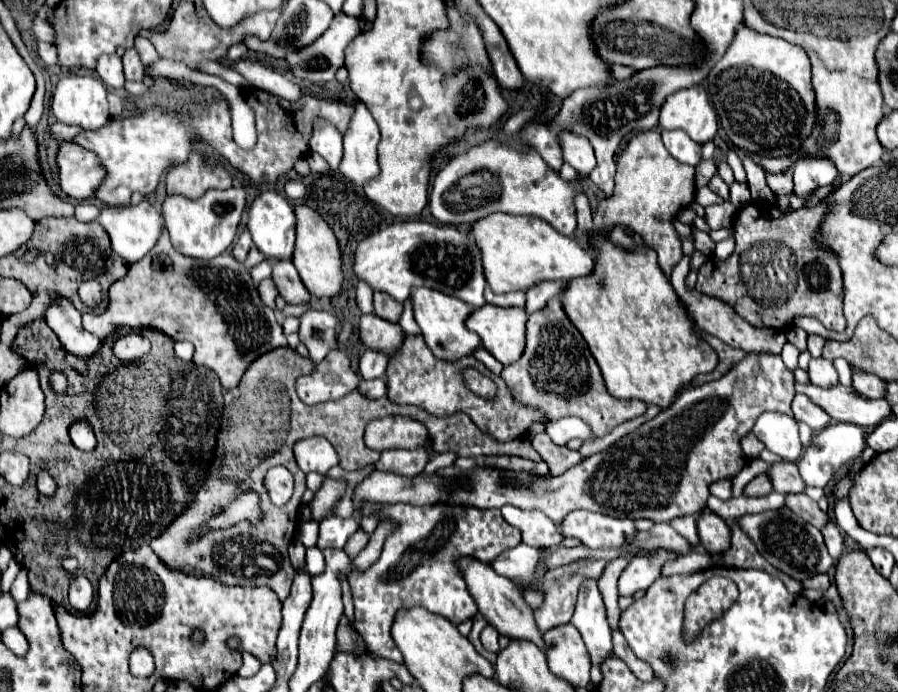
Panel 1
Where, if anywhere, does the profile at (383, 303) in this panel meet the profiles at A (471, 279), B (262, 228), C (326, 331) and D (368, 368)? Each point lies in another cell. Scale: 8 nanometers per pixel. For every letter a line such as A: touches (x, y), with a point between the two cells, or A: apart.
A: touches (388, 294)
B: apart
C: apart
D: apart

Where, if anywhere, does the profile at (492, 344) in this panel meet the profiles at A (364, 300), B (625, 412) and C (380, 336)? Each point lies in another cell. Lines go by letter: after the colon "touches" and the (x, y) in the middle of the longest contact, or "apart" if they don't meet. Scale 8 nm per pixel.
A: apart
B: touches (525, 342)
C: apart

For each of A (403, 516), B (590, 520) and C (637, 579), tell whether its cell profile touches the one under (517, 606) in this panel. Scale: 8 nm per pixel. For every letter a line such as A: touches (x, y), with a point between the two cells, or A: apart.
A: touches (464, 578)
B: apart
C: apart

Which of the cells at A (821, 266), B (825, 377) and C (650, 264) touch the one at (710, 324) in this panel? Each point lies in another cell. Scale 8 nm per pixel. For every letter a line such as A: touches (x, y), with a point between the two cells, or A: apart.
A: touches (736, 311)
B: apart
C: touches (683, 303)

